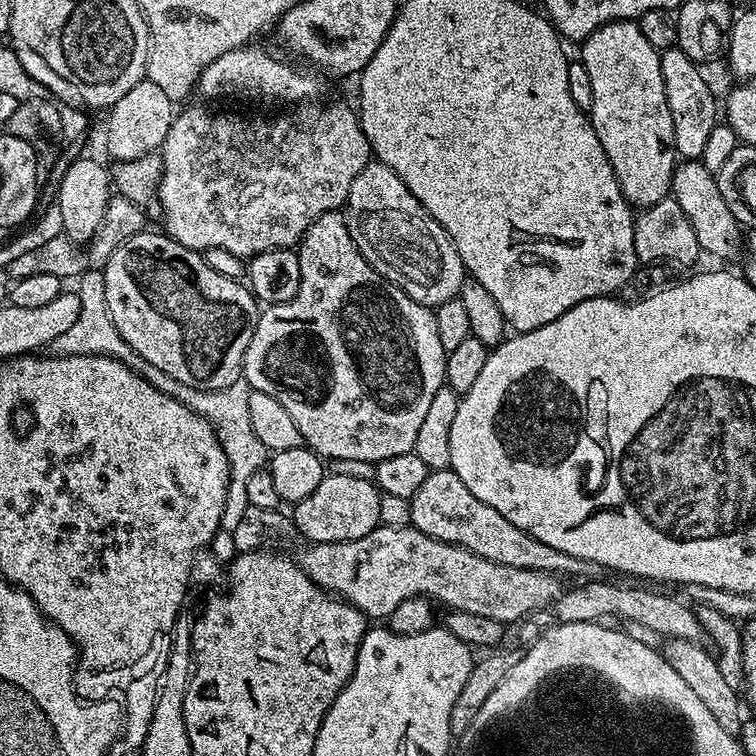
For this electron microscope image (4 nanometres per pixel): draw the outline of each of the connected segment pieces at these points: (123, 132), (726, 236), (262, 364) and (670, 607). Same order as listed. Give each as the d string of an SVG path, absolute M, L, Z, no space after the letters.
M145 78L130 86L130 90L126 90L126 94L122 94L122 98L118 98L118 102L114 102L106 112L108 121L104 124L104 144L113 156L111 159L119 162L160 152L173 115L174 101L156 83Z
M684 160L677 163L672 175L671 199L682 206L686 218L690 218L690 226L694 226L694 235L698 237L701 249L720 260L728 260L731 256L739 257L742 252L742 225L730 214L730 206L722 199L722 190L718 190L718 182L713 172L699 160Z
M337 210L335 212L327 212L326 214L322 214L322 218L318 218L314 221L310 226L310 230L306 230L306 234L300 239L298 251L300 254L300 265L302 266L302 282L298 286L298 294L290 302L270 304L261 311L260 317L258 318L258 326L254 330L254 338L250 338L250 346L246 350L244 371L242 373L243 379L247 380L251 390L261 391L263 394L270 394L270 396L276 398L278 402L282 402L283 408L287 409L287 413L290 414L290 417L294 418L294 423L298 426L298 430L304 435L305 445L311 448L312 451L321 458L325 458L326 460L336 458L357 459L361 462L375 465L382 458L394 458L394 454L406 454L412 451L414 438L418 438L418 429L422 427L422 421L426 418L426 413L428 413L430 402L434 398L434 394L438 394L438 390L445 387L446 384L444 379L444 361L446 359L446 354L442 350L442 341L438 339L438 322L436 321L435 311L433 311L429 305L414 302L414 298L410 298L398 286L394 286L386 278L382 278L382 274L378 274L374 270L374 266L370 266L370 262L366 262L366 258L362 258L358 246L354 246L354 238L350 238L350 230L344 221L343 211Z
M594 578L588 581L585 581L583 584L585 584L584 586L578 586L570 591L568 591L568 589L565 591L565 593L563 593L561 595L561 597L559 599L556 600L556 603L553 605L552 610L556 612L556 617L555 619L559 622L559 623L565 623L565 624L573 624L573 622L575 621L586 621L588 623L591 622L595 622L596 619L598 618L598 616L601 616L603 614L614 614L616 616L618 616L619 618L621 618L622 620L627 620L630 619L632 620L634 623L636 624L640 624L642 626L647 626L647 628L656 633L656 634L660 634L662 636L664 636L663 638L669 638L669 639L678 639L678 640L688 640L688 641L694 641L694 642L698 642L701 641L703 639L703 632L701 630L701 624L698 622L697 620L697 616L695 614L695 609L693 607L690 607L685 601L678 601L676 600L674 597L672 596L666 596L664 594L660 594L654 590L648 590L646 588L646 586L640 586L640 587L644 587L644 588L632 588L630 586L616 586L614 584L610 584L608 582L600 582L600 579L598 578Z

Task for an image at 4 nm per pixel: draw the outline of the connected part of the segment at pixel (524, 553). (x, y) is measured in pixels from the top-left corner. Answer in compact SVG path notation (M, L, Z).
M451 468L429 471L426 482L418 486L418 494L412 496L410 505L411 527L422 530L422 534L430 534L430 538L462 546L490 562L498 562L502 566L518 566L522 570L550 572L561 577L592 578L597 575L598 566L593 560L574 558L570 554L562 554L562 550L554 550L554 546L546 546L546 542L538 542L538 538L526 534L526 530L518 530L514 522L502 518L494 506L478 502L478 498L470 494L466 482L462 482L462 478L458 478L458 474Z

